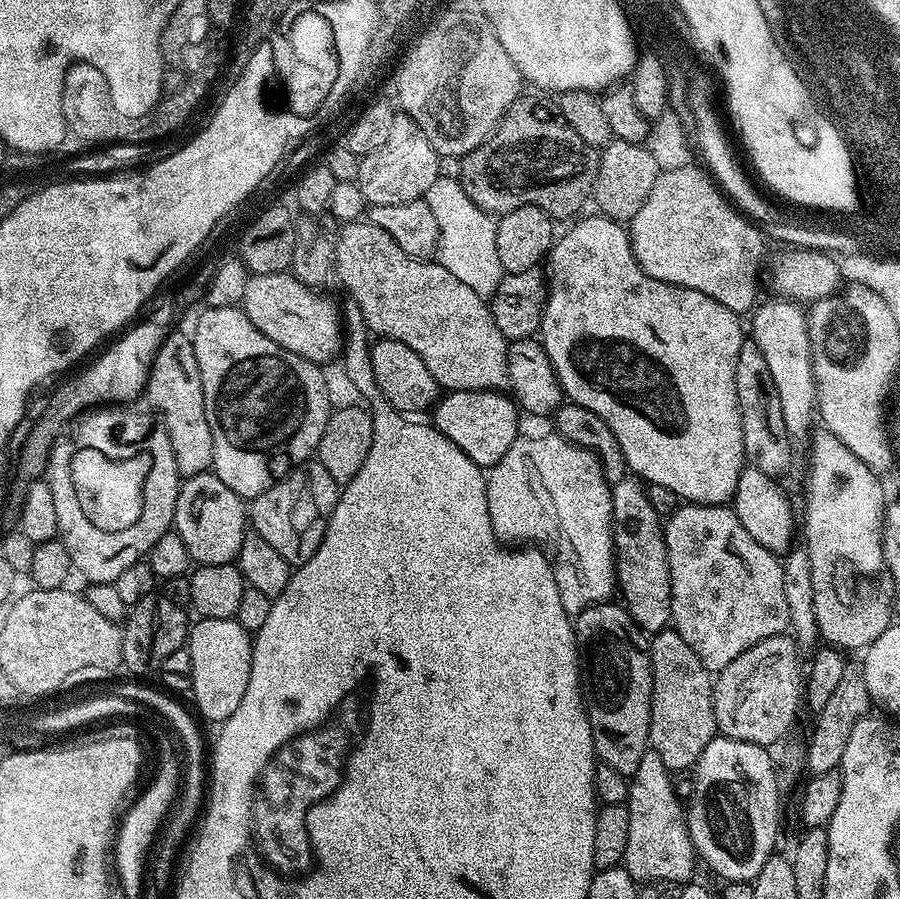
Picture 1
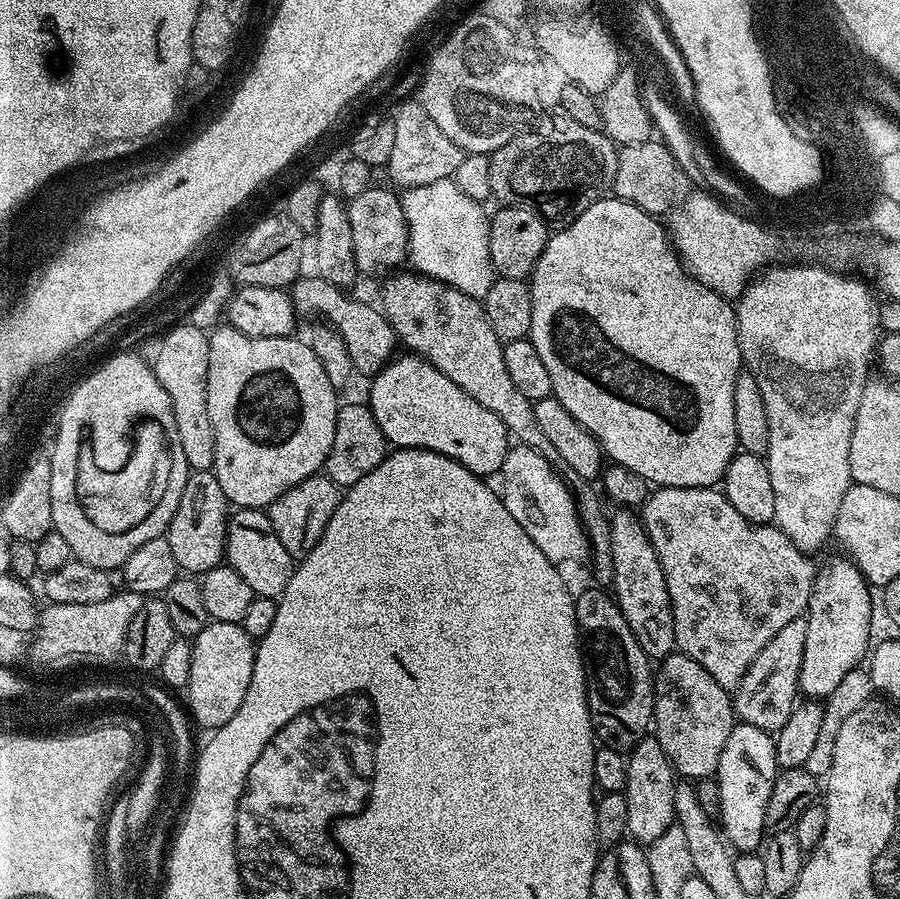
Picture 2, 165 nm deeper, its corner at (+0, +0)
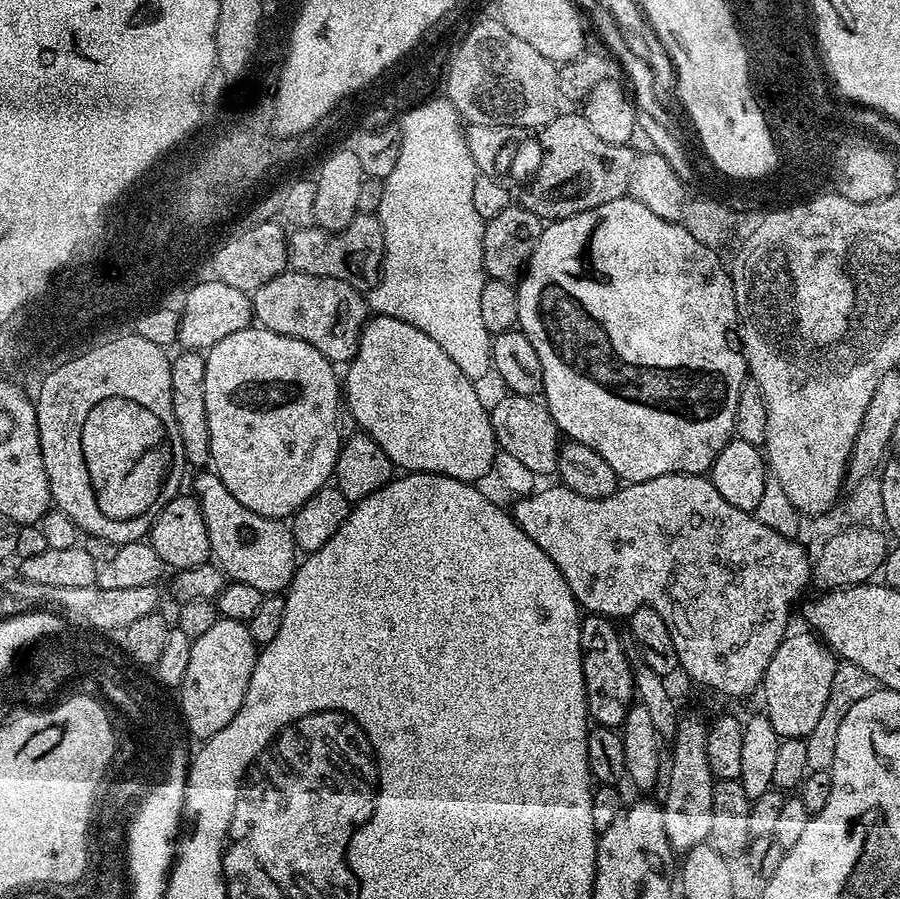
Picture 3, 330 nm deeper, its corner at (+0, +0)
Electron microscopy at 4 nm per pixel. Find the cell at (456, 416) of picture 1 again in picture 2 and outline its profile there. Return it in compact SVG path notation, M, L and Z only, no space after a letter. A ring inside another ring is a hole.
M415 354L403 355L389 360L371 377L366 401L389 445L425 448L449 456L481 478L497 475L510 447L510 433L502 418L474 402L462 386L454 386L430 361Z

